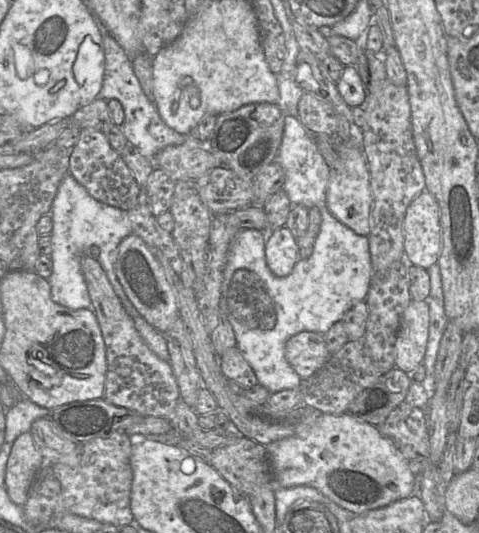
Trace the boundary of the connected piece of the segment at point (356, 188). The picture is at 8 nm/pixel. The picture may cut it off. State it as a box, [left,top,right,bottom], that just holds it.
[326,124,372,237]

